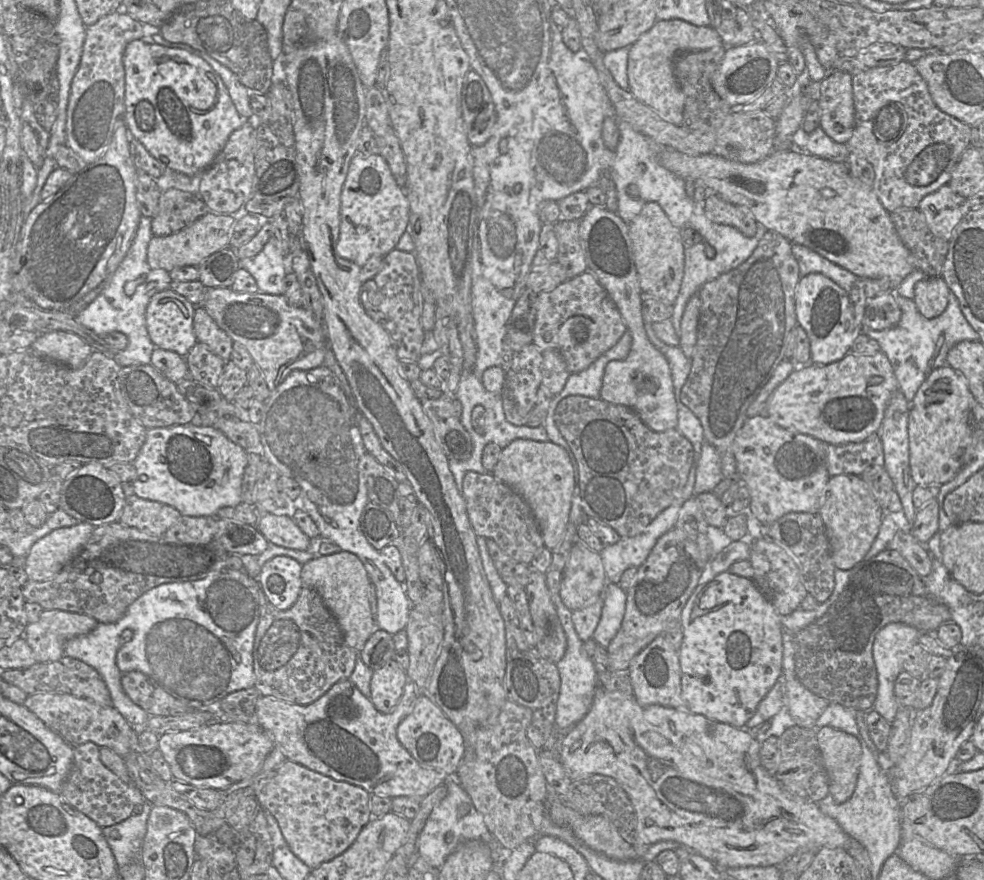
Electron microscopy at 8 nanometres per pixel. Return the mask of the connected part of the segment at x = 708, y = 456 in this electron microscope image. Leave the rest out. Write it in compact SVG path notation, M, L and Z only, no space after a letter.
M704 441L696 469L695 495L713 491L722 478L720 456L713 445Z

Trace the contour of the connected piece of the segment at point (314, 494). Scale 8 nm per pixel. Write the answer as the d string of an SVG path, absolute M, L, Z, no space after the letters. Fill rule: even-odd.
M321 365L310 370L293 370L263 401L264 413L256 425L263 445L263 457L276 467L279 474L294 479L300 486L298 503L316 524L323 540L337 544L341 550L359 557L368 577L375 585L377 596L377 619L379 629L391 635L405 630L412 608L405 586L400 583L376 550L365 538L360 529L360 516L369 501L366 487L366 455L360 434L358 409L350 403L336 376Z

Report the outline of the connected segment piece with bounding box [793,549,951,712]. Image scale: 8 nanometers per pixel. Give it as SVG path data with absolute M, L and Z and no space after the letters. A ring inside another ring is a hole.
M885 550L862 563L838 599L818 620L796 634L794 661L797 678L815 695L845 708L869 712L873 709L878 690L878 676L873 659L876 634L890 623L904 623L919 631L936 631L943 623L951 621L949 608L930 594L923 579L908 561L896 550Z

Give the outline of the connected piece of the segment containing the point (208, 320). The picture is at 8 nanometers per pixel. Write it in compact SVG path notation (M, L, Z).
M202 305L195 308L193 326L198 342L208 346L210 351L224 361L231 360L232 339L216 324Z

